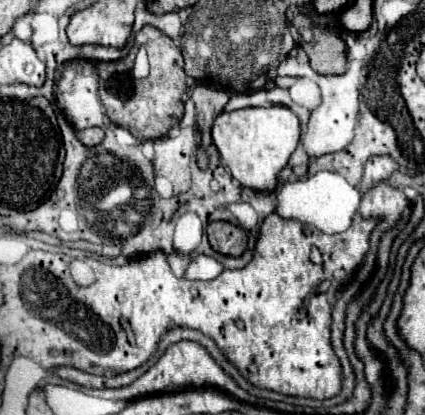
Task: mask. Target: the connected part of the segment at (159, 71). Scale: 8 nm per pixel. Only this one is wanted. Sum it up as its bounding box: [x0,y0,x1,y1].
[98,26,189,140]

